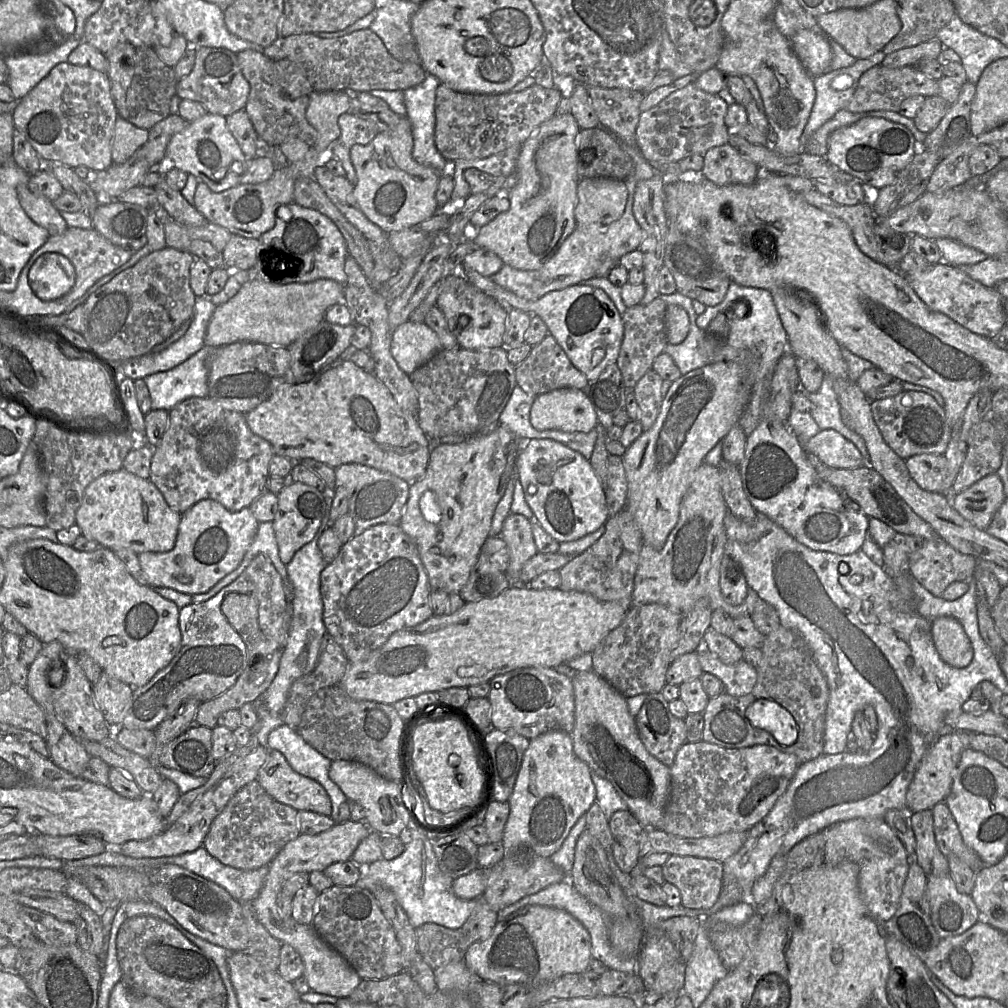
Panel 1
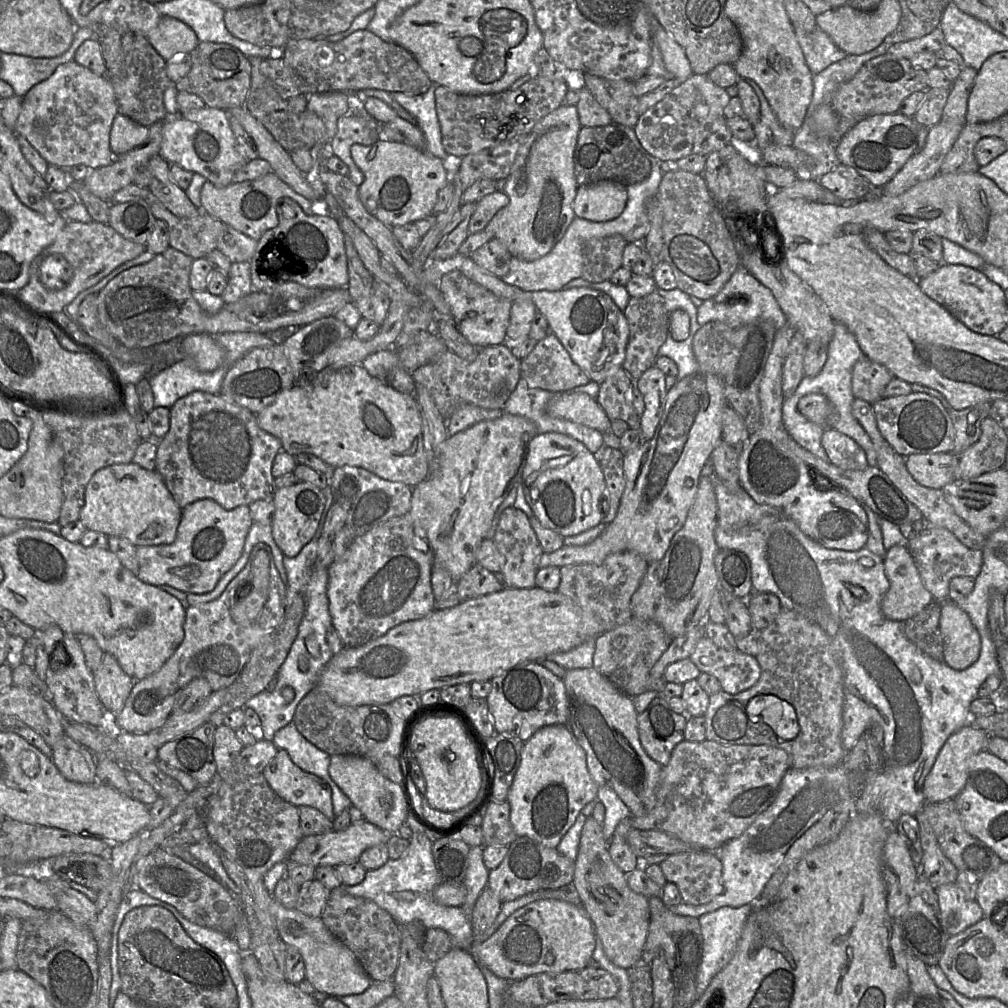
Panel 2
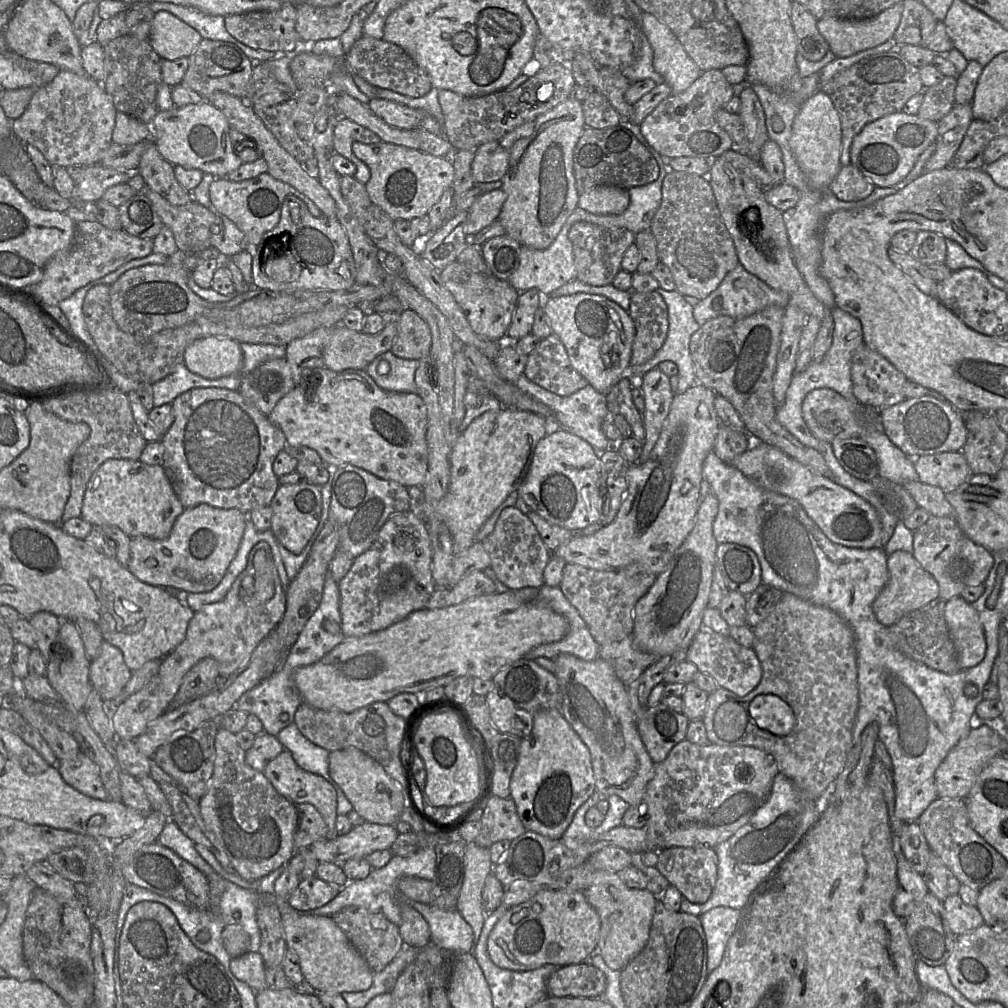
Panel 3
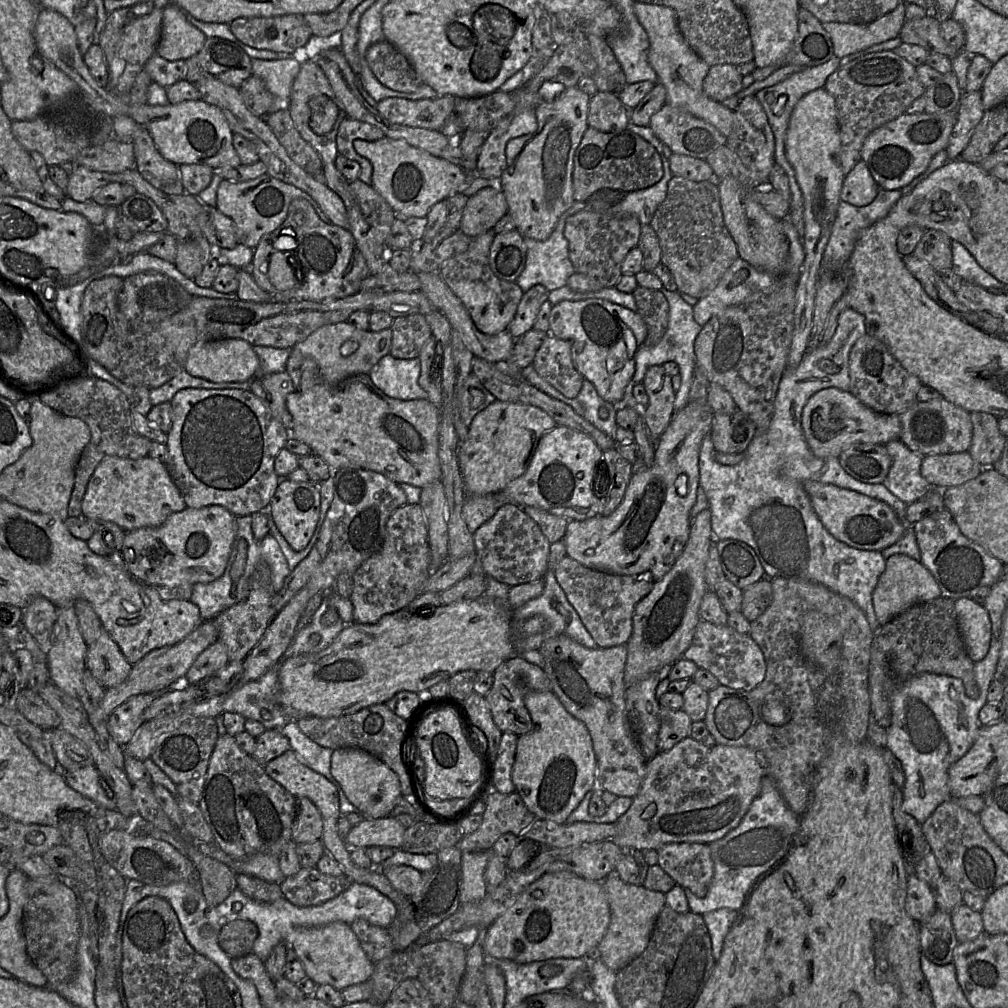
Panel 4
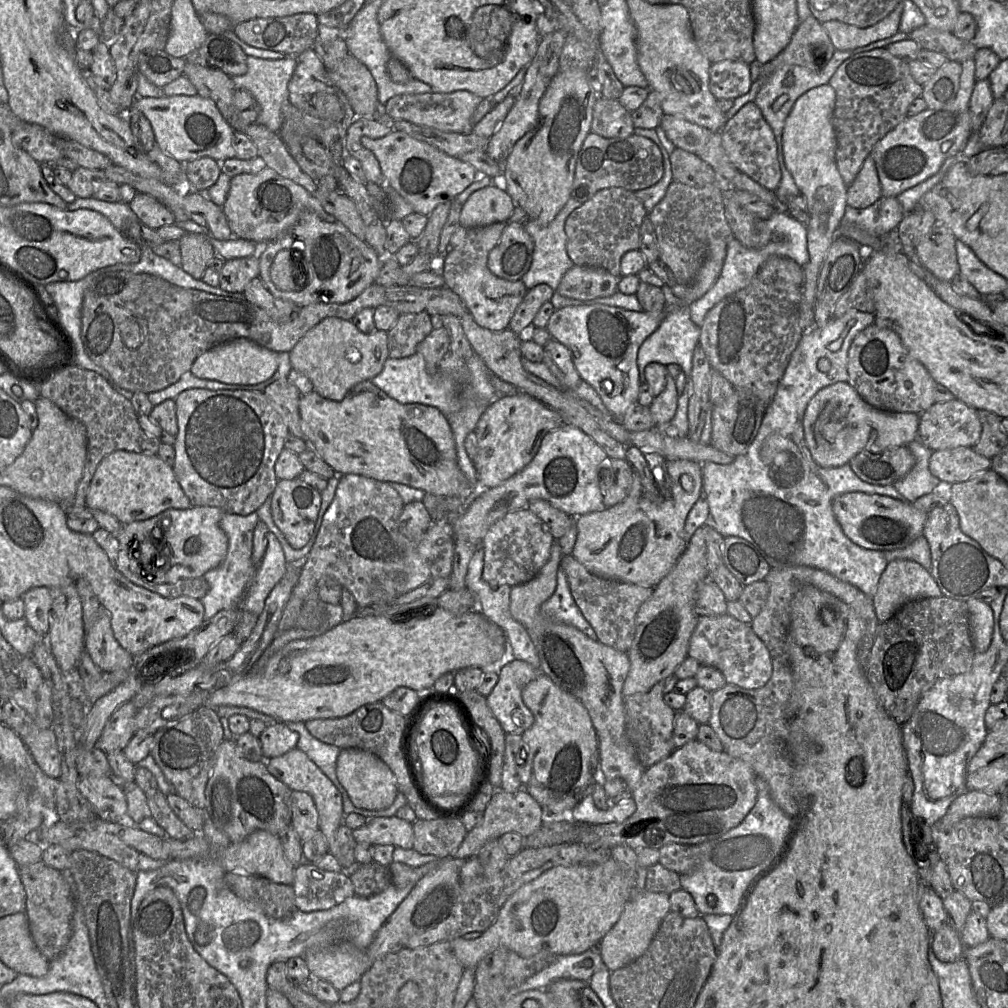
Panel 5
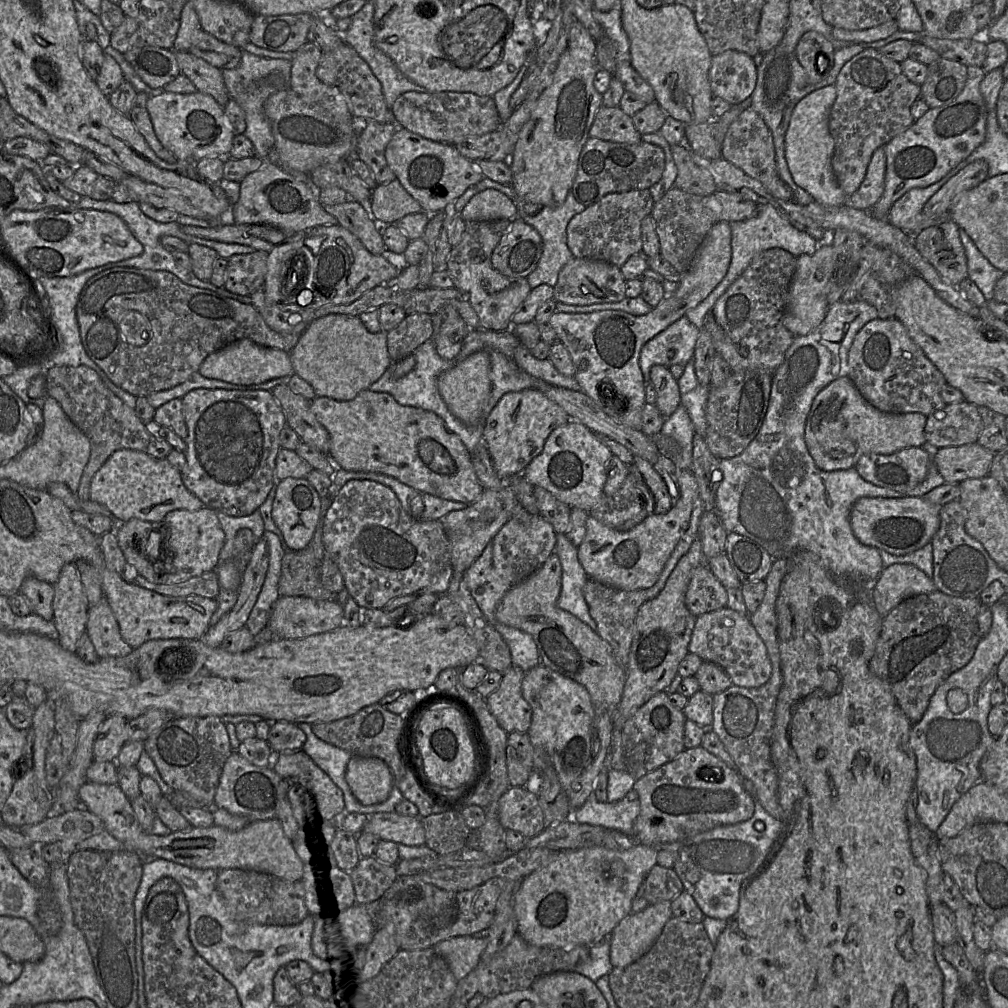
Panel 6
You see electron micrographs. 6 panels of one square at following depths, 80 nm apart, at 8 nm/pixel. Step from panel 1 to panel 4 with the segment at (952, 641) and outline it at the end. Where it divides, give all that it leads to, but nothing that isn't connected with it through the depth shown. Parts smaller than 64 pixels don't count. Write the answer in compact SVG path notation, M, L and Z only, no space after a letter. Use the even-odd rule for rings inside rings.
M970 598L955 600L954 610L968 656L974 663L982 660L991 640L988 611Z

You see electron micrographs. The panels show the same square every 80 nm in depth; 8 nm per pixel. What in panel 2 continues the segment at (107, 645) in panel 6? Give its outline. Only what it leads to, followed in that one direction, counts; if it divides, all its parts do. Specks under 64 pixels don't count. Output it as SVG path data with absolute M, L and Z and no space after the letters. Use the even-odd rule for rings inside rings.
M104 653L100 666L93 672L95 691L108 715L115 715L123 708L135 679L124 672L117 659Z

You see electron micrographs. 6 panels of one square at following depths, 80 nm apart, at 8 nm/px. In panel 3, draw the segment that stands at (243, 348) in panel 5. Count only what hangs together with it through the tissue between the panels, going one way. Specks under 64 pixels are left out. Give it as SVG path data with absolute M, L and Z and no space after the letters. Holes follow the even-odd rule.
M203 337L186 347L184 364L192 373L206 379L241 374L243 352L240 343L233 339Z

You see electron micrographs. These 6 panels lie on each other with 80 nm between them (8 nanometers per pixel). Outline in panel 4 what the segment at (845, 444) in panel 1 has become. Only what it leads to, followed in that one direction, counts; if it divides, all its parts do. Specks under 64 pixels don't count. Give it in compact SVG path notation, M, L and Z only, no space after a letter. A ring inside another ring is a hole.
M854 444L838 460L850 476L869 484L883 484L892 465L885 445L876 444Z

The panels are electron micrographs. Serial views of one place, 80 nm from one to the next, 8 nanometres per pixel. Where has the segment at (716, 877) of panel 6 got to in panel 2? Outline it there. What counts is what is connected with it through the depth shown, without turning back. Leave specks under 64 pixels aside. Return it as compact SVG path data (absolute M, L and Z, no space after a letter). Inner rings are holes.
M843 765L834 768L789 768L782 778L774 802L737 838L725 843L716 853L722 862L723 892L703 905L684 902L668 907L671 912L710 913L721 907L740 907L753 904L767 882L781 865L789 848L816 822L839 798L847 796L849 779Z

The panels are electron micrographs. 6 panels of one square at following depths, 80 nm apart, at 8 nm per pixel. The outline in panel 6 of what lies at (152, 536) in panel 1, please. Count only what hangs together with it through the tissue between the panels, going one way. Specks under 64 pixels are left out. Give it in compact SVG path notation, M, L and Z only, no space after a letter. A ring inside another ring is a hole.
M125 448L114 451L95 473L89 500L106 507L117 523L134 518L158 522L174 510L196 511L204 507L201 500L186 488L181 473L166 458L158 459L145 452Z

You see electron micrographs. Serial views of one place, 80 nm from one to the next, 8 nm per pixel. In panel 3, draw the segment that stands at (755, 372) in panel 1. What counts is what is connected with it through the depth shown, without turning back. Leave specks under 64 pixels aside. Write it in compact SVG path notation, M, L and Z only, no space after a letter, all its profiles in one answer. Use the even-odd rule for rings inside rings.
M738 263L735 269L726 275L714 292L694 306L693 315L697 323L702 326L707 321L720 316L744 318L768 306L778 306L785 309L788 305L789 295L787 293L771 288Z

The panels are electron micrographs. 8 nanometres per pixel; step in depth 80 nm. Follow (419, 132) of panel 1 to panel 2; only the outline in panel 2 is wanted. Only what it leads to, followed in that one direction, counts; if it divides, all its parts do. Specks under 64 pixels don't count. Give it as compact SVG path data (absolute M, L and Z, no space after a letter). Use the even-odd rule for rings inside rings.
M432 83L427 92L410 95L403 92L392 93L397 101L415 119L416 126L422 131L425 139L424 150L430 155L445 159L447 154L441 140L440 124L435 107L435 91L438 85Z

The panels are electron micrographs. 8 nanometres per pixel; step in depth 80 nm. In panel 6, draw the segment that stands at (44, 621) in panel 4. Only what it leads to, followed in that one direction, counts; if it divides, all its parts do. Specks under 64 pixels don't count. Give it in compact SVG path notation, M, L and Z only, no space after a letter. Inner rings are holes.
M27 577L22 582L19 593L28 601L32 614L36 614L47 621L52 620L52 602L54 597L52 584L40 581L34 577Z

